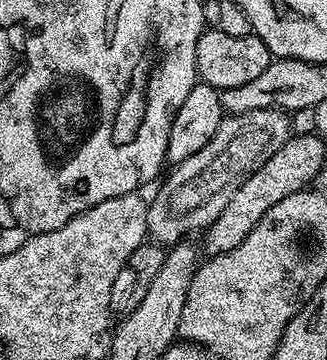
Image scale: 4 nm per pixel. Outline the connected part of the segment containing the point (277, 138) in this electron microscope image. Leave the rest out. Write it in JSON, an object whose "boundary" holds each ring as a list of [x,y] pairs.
{"boundary":[[[256,109],[226,116],[211,141],[187,159],[180,161],[178,165],[172,166],[168,170],[169,178],[167,173],[160,182],[161,190],[154,195],[153,201],[151,197],[148,202],[149,210],[145,216],[149,228],[148,236],[162,247],[172,247],[192,238],[189,237],[192,233],[200,234],[208,225],[215,223],[215,219],[219,219],[219,211],[223,211],[231,195],[235,195],[241,184],[259,167],[263,167],[263,163],[267,163],[267,159],[271,159],[271,155],[275,155],[275,151],[279,151],[283,143],[287,143],[290,135],[291,117],[283,109]]]}

